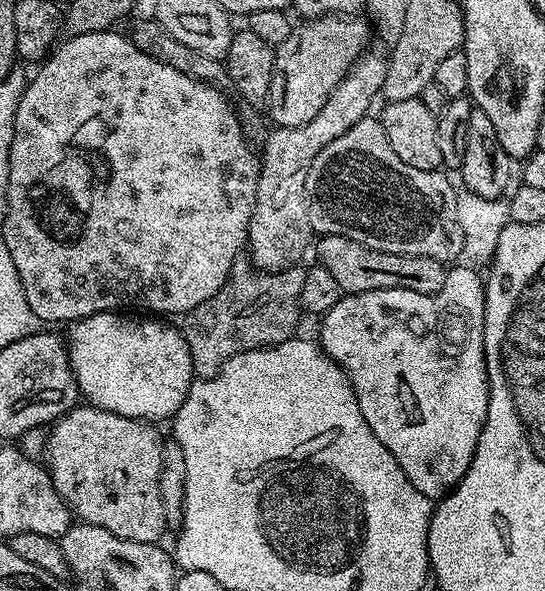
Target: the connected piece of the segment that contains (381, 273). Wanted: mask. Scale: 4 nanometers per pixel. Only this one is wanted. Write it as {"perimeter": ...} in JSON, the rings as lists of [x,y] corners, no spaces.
{"perimeter":[[[338,235],[320,236],[316,240],[315,251],[316,247],[316,262],[325,267],[327,273],[335,277],[335,281],[339,281],[339,289],[342,293],[358,295],[375,289],[411,289],[411,293],[434,295],[436,291],[443,289],[446,264],[435,261],[431,257],[383,253],[379,249],[364,247],[361,243]]]}

